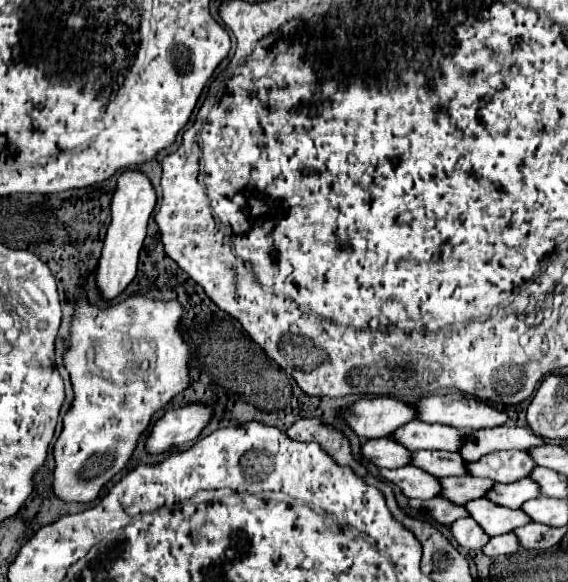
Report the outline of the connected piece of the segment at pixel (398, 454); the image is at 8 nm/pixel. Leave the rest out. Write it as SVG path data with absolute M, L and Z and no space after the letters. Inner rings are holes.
M381 437L381 439L369 439L361 447L363 457L371 459L377 467L387 467L387 469L397 469L403 465L411 463L413 451L403 447L399 441L391 437Z

